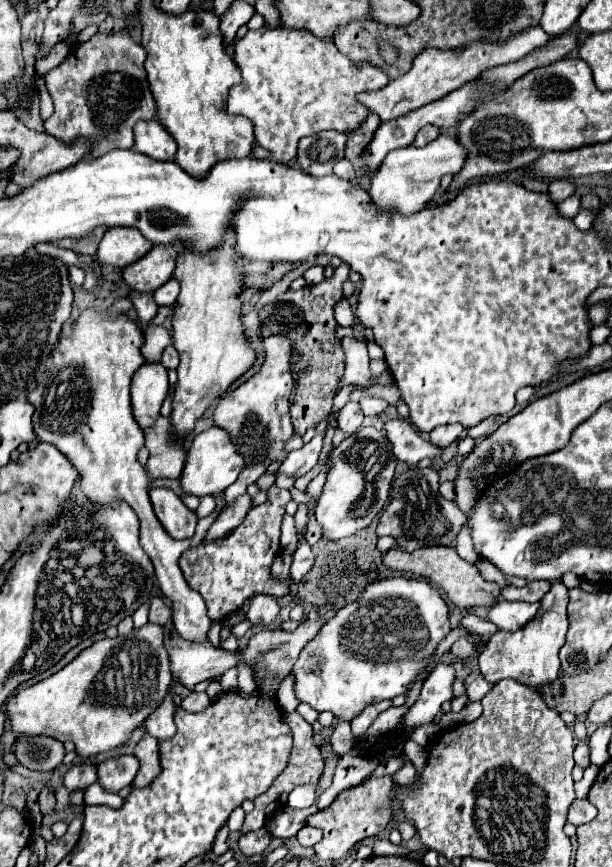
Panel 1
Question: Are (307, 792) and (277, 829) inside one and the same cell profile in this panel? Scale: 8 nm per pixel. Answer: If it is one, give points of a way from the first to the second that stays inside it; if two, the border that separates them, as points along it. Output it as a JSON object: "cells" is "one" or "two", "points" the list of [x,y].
{"cells":"two","points":[[287,804],[291,808],[294,808],[295,810],[304,810],[310,808],[313,804],[316,804]]}

